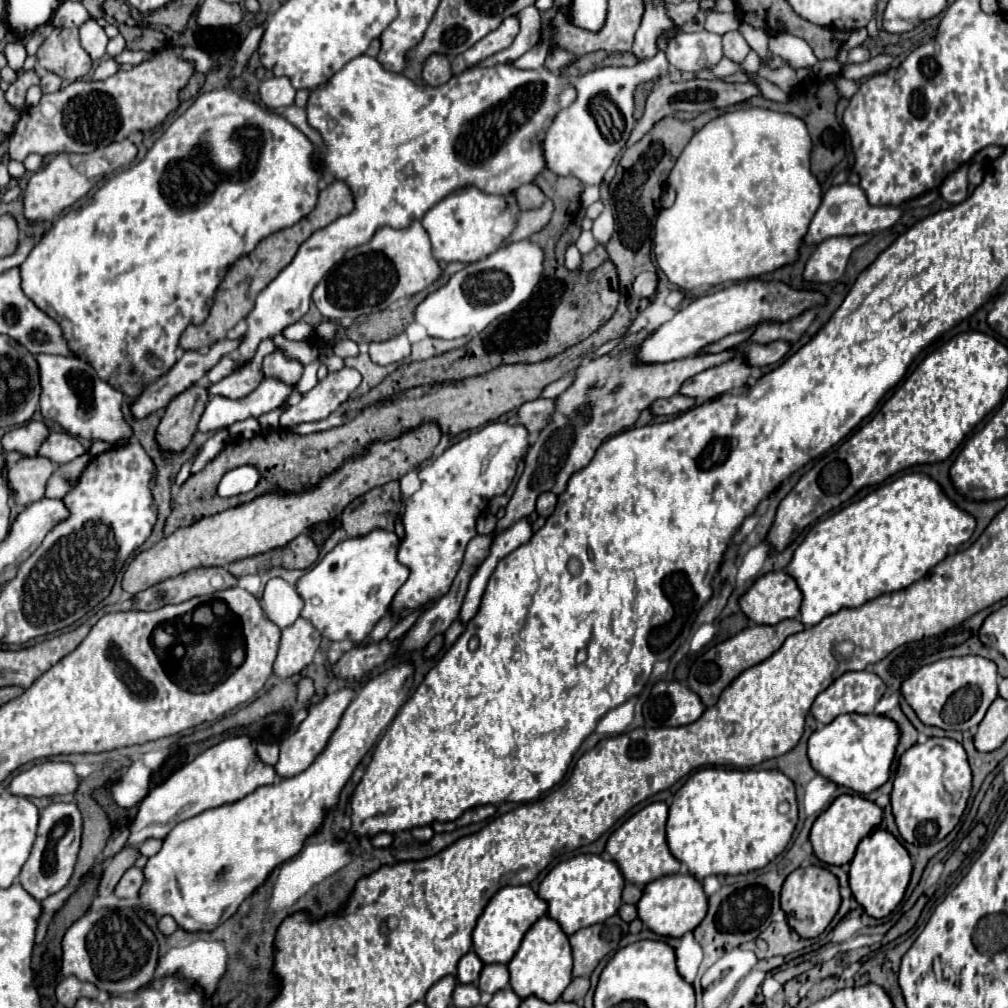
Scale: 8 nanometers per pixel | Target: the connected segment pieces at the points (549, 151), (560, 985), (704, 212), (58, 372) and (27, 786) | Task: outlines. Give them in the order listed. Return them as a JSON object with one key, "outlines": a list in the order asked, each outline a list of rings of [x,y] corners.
{"outlines":[[[[657,52],[657,56],[631,68],[601,68],[579,76],[575,82],[577,100],[555,116],[543,140],[547,168],[559,176],[577,176],[585,184],[599,184],[617,154],[625,148],[625,142],[633,130],[635,88],[643,82],[665,76],[667,72],[667,56],[665,52]]],[[[543,916],[525,934],[517,954],[507,966],[511,974],[511,988],[515,990],[515,994],[519,994],[521,998],[537,996],[545,1002],[557,1002],[573,978],[573,954],[569,936],[555,920]]],[[[747,108],[747,110],[727,112],[727,114],[711,120],[709,124],[705,124],[699,132],[695,132],[695,136],[691,138],[687,148],[681,152],[681,156],[677,158],[677,162],[669,174],[669,186],[677,192],[677,200],[671,208],[659,212],[659,218],[655,222],[653,254],[659,268],[669,278],[669,282],[673,282],[675,286],[679,286],[683,290],[695,290],[705,284],[707,286],[729,286],[729,284],[735,284],[735,282],[741,282],[741,280],[747,280],[753,276],[763,276],[785,264],[797,262],[799,246],[803,244],[803,236],[807,234],[807,224],[811,222],[815,208],[819,208],[819,200],[823,200],[821,184],[817,182],[817,178],[811,174],[811,168],[809,168],[809,152],[811,152],[811,138],[809,138],[809,132],[801,118],[797,118],[793,114],[763,110],[763,108]]],[[[37,356],[41,368],[41,414],[47,420],[59,422],[69,434],[81,436],[87,440],[105,440],[117,442],[119,438],[131,438],[131,428],[123,422],[121,402],[123,392],[115,390],[105,380],[99,380],[97,372],[81,358],[67,356]]],[[[41,762],[29,770],[19,772],[7,792],[17,796],[55,796],[55,794],[71,794],[79,786],[79,778],[75,774],[73,764],[69,762]]]]}

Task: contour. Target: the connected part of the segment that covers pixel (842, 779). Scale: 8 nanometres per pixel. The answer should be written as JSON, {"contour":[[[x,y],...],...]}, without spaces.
{"contour":[[[843,714],[811,734],[807,756],[811,760],[811,766],[821,772],[821,776],[859,794],[869,794],[889,780],[899,738],[901,730],[897,722],[887,716]]]}

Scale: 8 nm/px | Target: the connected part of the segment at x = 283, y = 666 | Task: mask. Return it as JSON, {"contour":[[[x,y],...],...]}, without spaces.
{"contour":[[[295,620],[295,624],[283,628],[279,654],[273,672],[279,678],[291,678],[311,664],[321,644],[321,634],[313,628],[309,620]]]}

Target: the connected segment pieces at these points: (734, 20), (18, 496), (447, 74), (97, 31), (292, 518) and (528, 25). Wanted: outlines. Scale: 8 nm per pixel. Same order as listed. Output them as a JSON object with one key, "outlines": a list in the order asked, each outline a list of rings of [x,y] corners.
{"outlines":[[[[709,12],[705,20],[705,30],[715,34],[725,34],[725,32],[737,30],[739,24],[741,20],[739,16],[735,16],[735,12]]],[[[27,456],[9,468],[7,480],[13,488],[13,496],[19,504],[31,504],[45,496],[45,486],[55,464],[45,456]]],[[[433,54],[425,60],[423,64],[423,80],[429,84],[429,86],[439,86],[439,84],[445,84],[449,78],[451,78],[451,64],[445,56],[439,56],[439,54]]],[[[89,18],[85,24],[79,26],[79,36],[81,36],[81,46],[87,50],[87,54],[93,60],[101,60],[105,56],[109,38],[107,38],[105,30],[97,24],[95,18]]],[[[425,424],[417,430],[403,434],[397,440],[371,444],[363,458],[357,456],[347,460],[337,472],[323,478],[311,490],[303,490],[299,494],[271,492],[247,504],[219,512],[215,516],[201,518],[187,528],[177,528],[171,536],[163,538],[153,548],[139,552],[129,562],[121,588],[133,596],[193,568],[227,566],[235,560],[257,556],[259,552],[269,552],[271,548],[283,548],[311,526],[335,520],[343,512],[343,508],[351,504],[351,500],[391,480],[401,480],[407,472],[417,470],[421,462],[425,462],[433,454],[433,448],[439,444],[439,438],[441,432],[437,424]]],[[[529,6],[529,8],[521,10],[517,14],[517,18],[521,22],[521,32],[517,34],[515,42],[507,50],[497,52],[495,56],[481,62],[479,66],[493,66],[493,64],[505,64],[505,62],[517,60],[519,56],[523,56],[529,48],[533,48],[539,42],[539,38],[541,38],[541,14],[539,14],[539,10],[535,6]]]]}

